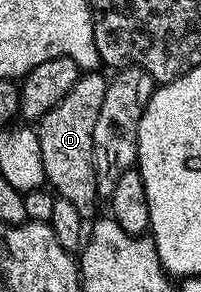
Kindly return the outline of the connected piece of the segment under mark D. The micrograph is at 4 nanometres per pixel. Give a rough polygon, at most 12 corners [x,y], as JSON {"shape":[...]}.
{"shape":[[84,73],[37,122],[46,185],[85,220],[100,201],[93,127],[108,79]]}

